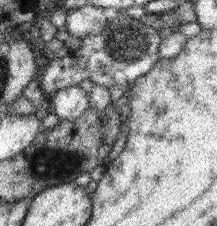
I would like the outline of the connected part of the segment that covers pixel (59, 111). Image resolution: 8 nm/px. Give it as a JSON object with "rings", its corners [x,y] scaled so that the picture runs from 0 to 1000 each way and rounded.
{"rings":[[[369,376],[327,381],[253,407],[230,456],[276,535],[341,535],[415,473],[415,420]]]}

